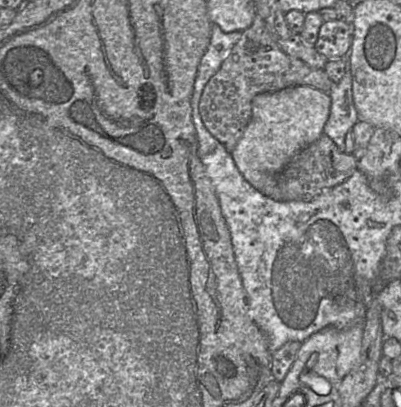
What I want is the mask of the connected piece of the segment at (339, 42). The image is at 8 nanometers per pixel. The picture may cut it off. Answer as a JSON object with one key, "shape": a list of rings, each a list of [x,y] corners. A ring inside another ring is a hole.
{"shape":[[[341,18],[324,21],[320,27],[318,39],[314,44],[319,54],[327,59],[342,58],[351,48],[354,26]]]}

